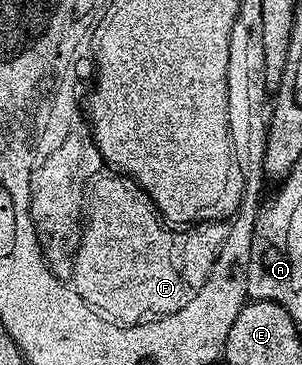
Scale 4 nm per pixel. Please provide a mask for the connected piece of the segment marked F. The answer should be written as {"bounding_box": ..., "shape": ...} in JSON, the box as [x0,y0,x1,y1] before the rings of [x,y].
{"bounding_box":[69,171,228,326],"shape":[[[100,171],[95,175],[99,181],[95,181],[95,185],[86,185],[85,188],[85,208],[81,213],[79,250],[75,252],[75,270],[69,278],[75,293],[96,313],[102,313],[108,321],[114,321],[115,324],[122,326],[142,325],[144,321],[158,321],[160,317],[168,317],[181,311],[181,307],[185,307],[185,303],[189,303],[189,299],[193,299],[193,295],[197,295],[197,291],[201,291],[201,287],[207,282],[207,277],[215,266],[217,255],[223,250],[228,226],[222,220],[212,220],[210,223],[199,223],[194,227],[168,227],[161,220],[160,213],[149,199],[149,195],[132,177],[124,177],[122,173],[114,171]]]}

